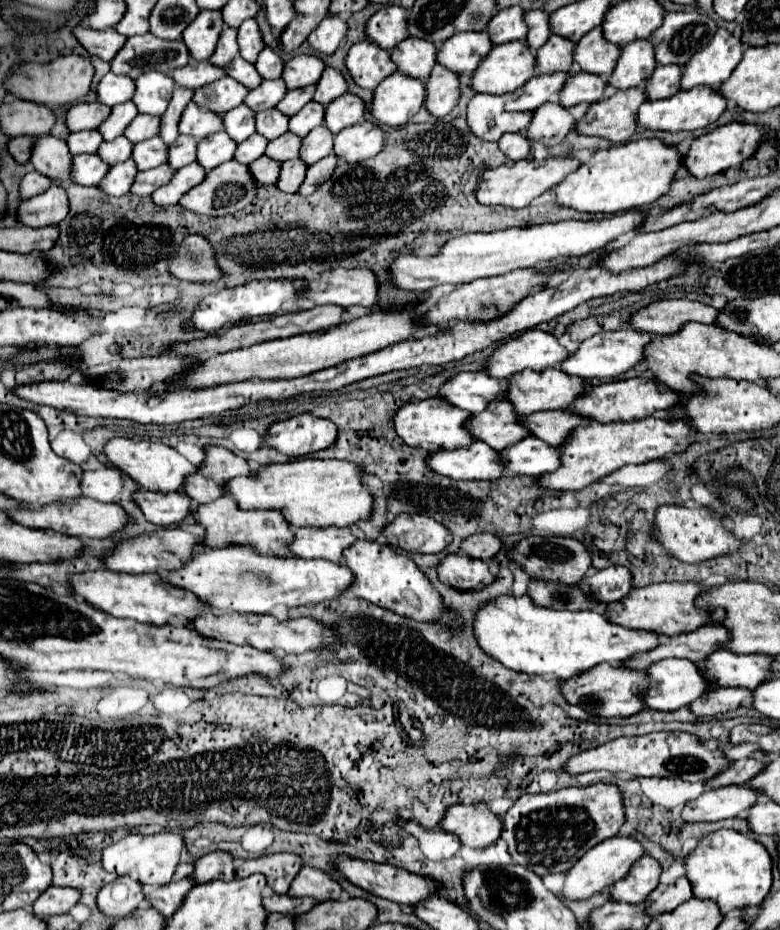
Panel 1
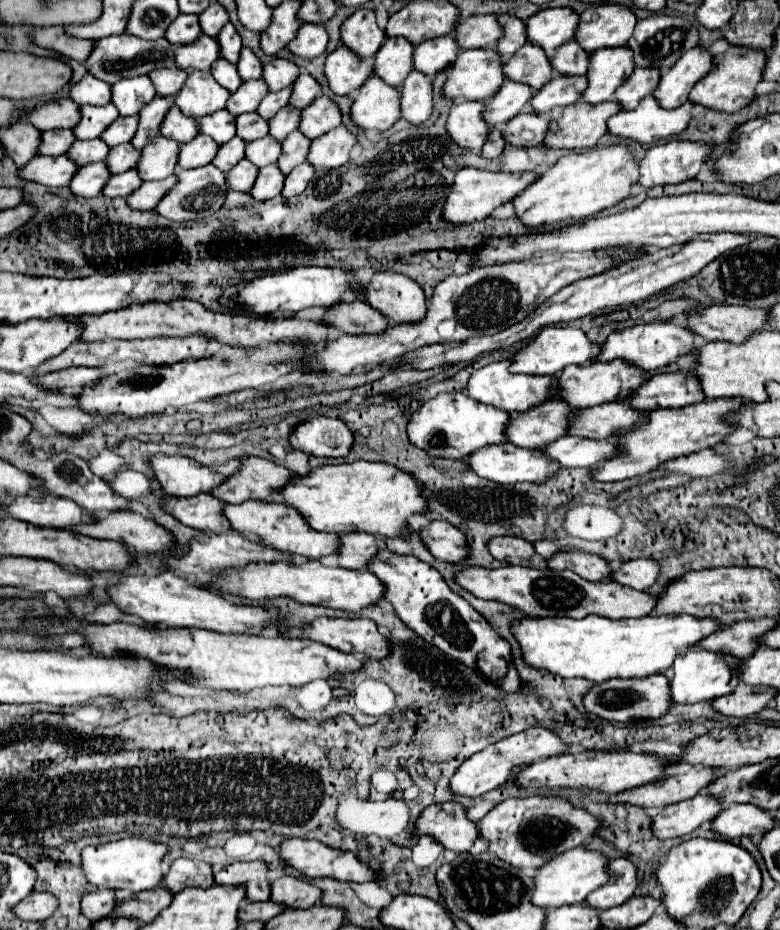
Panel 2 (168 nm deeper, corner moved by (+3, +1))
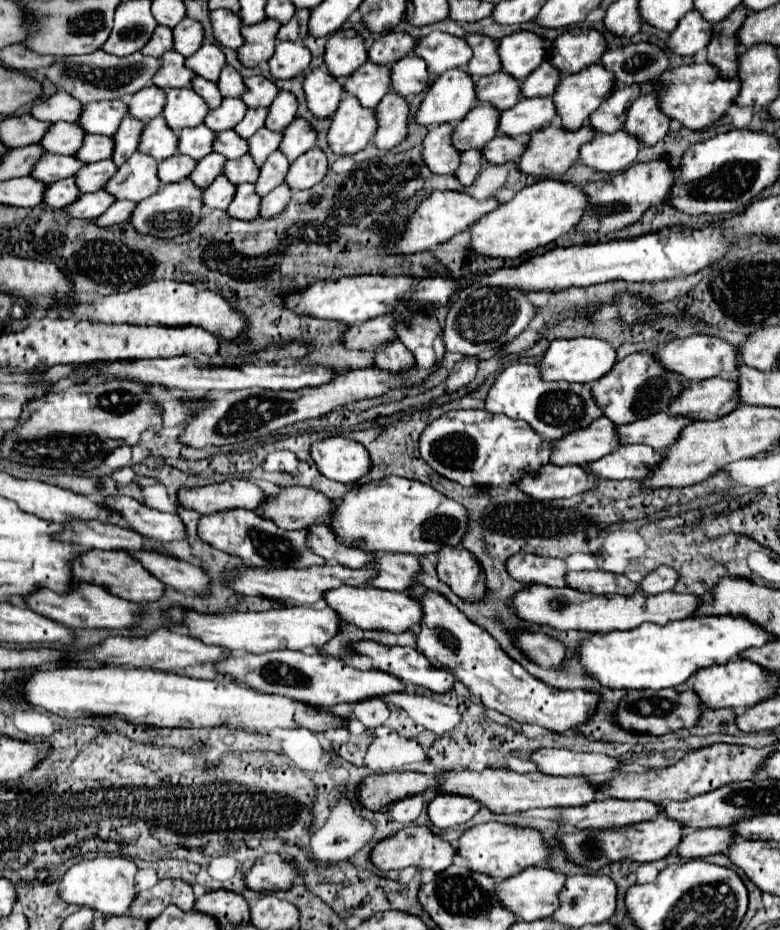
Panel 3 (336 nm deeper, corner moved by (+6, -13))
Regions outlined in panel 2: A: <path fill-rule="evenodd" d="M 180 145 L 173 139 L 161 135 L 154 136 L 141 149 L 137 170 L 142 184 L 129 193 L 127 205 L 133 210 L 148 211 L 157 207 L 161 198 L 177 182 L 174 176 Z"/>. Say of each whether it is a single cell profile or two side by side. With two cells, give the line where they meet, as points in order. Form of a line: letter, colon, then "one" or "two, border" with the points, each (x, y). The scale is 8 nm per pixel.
A: two, border (173, 175), (157, 179), (142, 182)

